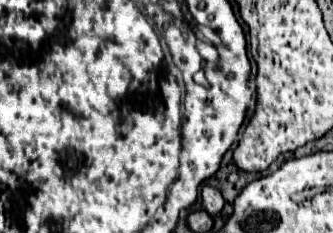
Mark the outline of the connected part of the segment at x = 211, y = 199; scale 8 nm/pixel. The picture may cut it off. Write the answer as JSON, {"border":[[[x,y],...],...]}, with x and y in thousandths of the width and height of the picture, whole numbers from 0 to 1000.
{"border":[[[613,798],[607,807],[607,893],[631,927],[649,927],[673,893],[673,850],[667,850],[655,807],[637,807],[637,798]]]}

